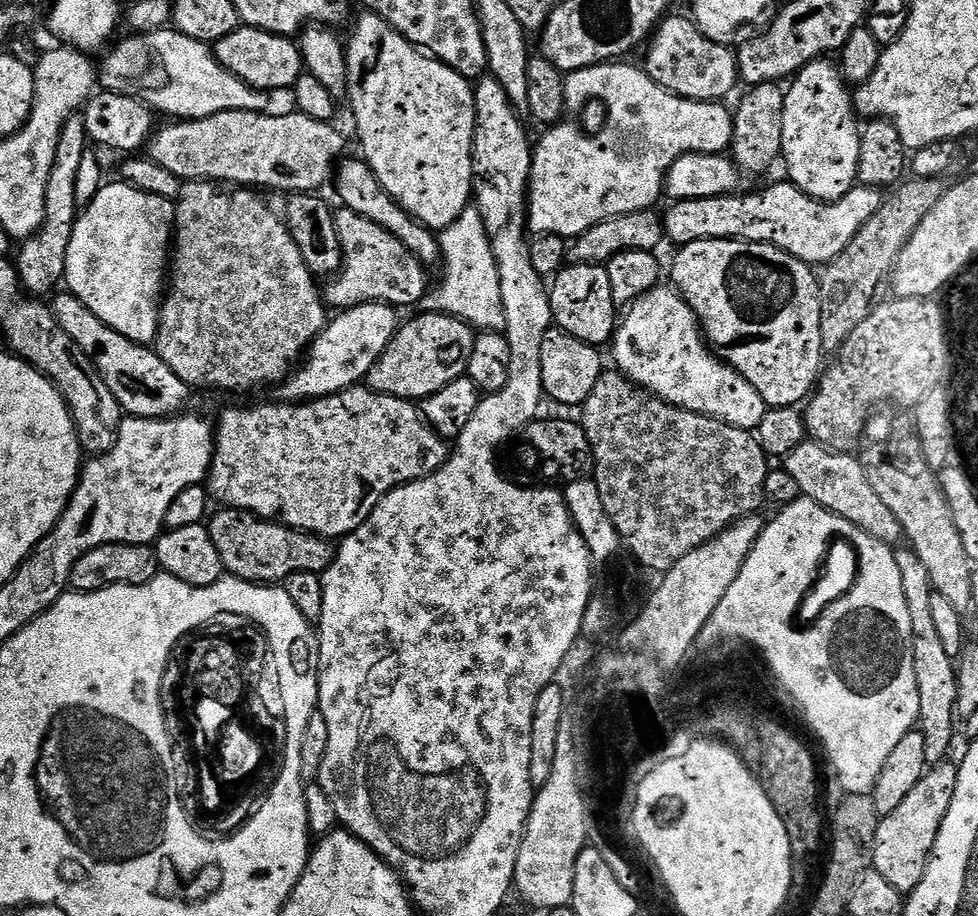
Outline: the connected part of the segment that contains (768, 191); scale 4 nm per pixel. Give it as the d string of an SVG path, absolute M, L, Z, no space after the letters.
M791 182L772 184L761 192L748 192L745 196L733 194L730 196L711 196L701 200L677 200L671 205L672 209L663 213L664 235L676 246L683 246L699 240L749 240L755 244L769 244L789 252L806 265L827 266L832 260L850 246L850 242L863 228L878 214L882 203L882 196L875 188L857 186L851 188L840 200L816 200L807 196L800 188Z

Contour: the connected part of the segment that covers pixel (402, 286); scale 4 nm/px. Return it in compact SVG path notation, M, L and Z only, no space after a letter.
M345 207L339 211L335 213L336 229L340 248L344 251L344 263L322 288L324 303L329 309L343 310L357 304L413 306L418 303L430 288L428 276L424 273L427 272L425 265L414 258L414 254L410 254L394 234L370 222L370 218L362 218L362 214L354 214L354 210Z

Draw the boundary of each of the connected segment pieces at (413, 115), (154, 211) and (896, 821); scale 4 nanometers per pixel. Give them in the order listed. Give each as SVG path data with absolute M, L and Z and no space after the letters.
M365 11L364 16L360 16L356 20L356 25L352 28L352 37L347 37L346 40L346 51L348 53L348 94L347 99L352 100L352 116L356 119L356 132L360 135L360 144L364 147L364 152L362 152L363 159L367 160L368 165L374 170L374 174L378 178L378 182L382 182L382 186L386 186L386 190L396 199L399 204L401 204L405 210L407 210L415 220L419 220L421 224L426 225L426 227L433 230L444 229L452 222L454 222L464 210L470 205L470 201L474 196L474 189L472 186L472 145L476 142L476 94L473 85L465 78L462 74L458 74L450 66L446 66L440 60L436 59L435 56L428 55L427 52L419 49L416 45L412 44L407 40L402 34L398 34L395 30L389 26L388 23L384 21L382 17L376 12Z
M123 182L105 183L96 197L76 217L73 237L66 251L63 283L67 291L86 305L106 326L118 330L135 344L151 345L160 325L160 305L166 292L166 273L170 268L170 249L174 244L176 204L158 194L146 194Z
M952 762L931 765L922 782L918 782L918 786L914 786L914 790L910 790L908 797L898 805L898 810L881 819L872 847L872 868L882 874L882 878L894 886L894 890L911 894L918 882L922 882L932 857L934 842L938 838L938 830L942 830L946 810L950 810L959 773L959 767Z

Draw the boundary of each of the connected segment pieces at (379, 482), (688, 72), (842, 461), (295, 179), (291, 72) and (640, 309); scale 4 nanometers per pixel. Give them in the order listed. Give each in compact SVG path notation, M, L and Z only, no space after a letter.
M367 386L344 388L341 392L335 392L317 400L275 403L260 404L257 408L228 408L221 414L220 421L215 421L212 465L208 471L206 488L211 499L213 501L221 500L219 502L221 505L252 512L255 516L261 516L263 520L274 520L277 524L286 525L287 528L301 528L304 532L312 532L316 536L325 538L348 536L354 530L358 530L358 526L362 526L362 522L366 522L366 518L370 518L370 514L378 506L378 502L382 498L386 498L386 494L390 494L401 484L409 484L434 474L448 461L450 455L449 441L440 437L428 425L423 411L413 401L374 392Z
M669 14L657 24L646 44L648 53L642 61L644 71L650 79L658 82L658 86L675 96L698 102L727 101L727 96L735 90L740 80L736 52L727 44L706 38L706 34L698 30L695 20L684 16Z
M806 442L789 456L783 457L782 467L794 474L794 478L798 478L800 491L807 499L818 502L818 506L830 510L835 516L846 518L846 522L858 526L883 544L899 545L902 533L898 518L894 518L890 506L886 506L882 498L878 498L869 469L863 463L860 465L856 458L847 452L835 452L825 444Z
M291 110L285 116L268 116L267 111L262 112L223 112L222 114L214 114L210 118L202 118L201 120L186 120L183 122L172 122L169 128L164 128L153 135L150 143L147 145L147 155L158 166L162 166L166 170L170 170L170 174L174 174L181 182L191 182L193 180L210 180L221 184L230 184L233 186L251 186L256 190L265 190L264 188L277 188L283 194L295 194L298 192L315 193L320 190L324 183L331 181L334 176L334 169L337 167L338 161L345 155L344 152L344 136L336 129L336 126L327 124L326 122L318 122L314 118L310 118L306 114L302 114L298 110Z
M241 26L235 32L226 34L226 38L215 41L214 51L218 62L226 70L230 70L230 74L265 94L273 94L272 92L278 91L279 88L291 89L296 79L305 71L300 45L295 39L261 28Z
M664 287L652 288L623 313L610 341L612 360L616 363L613 364L615 371L620 372L627 380L632 380L640 388L654 393L668 404L721 420L723 424L729 424L735 428L755 430L762 422L764 415L768 413L768 405L760 397L758 390L754 390L754 386L750 386L750 382L742 378L740 372L724 363L719 355L714 354L713 349L706 343L700 321L696 319L692 308L685 302L683 296L676 291L675 287Z

